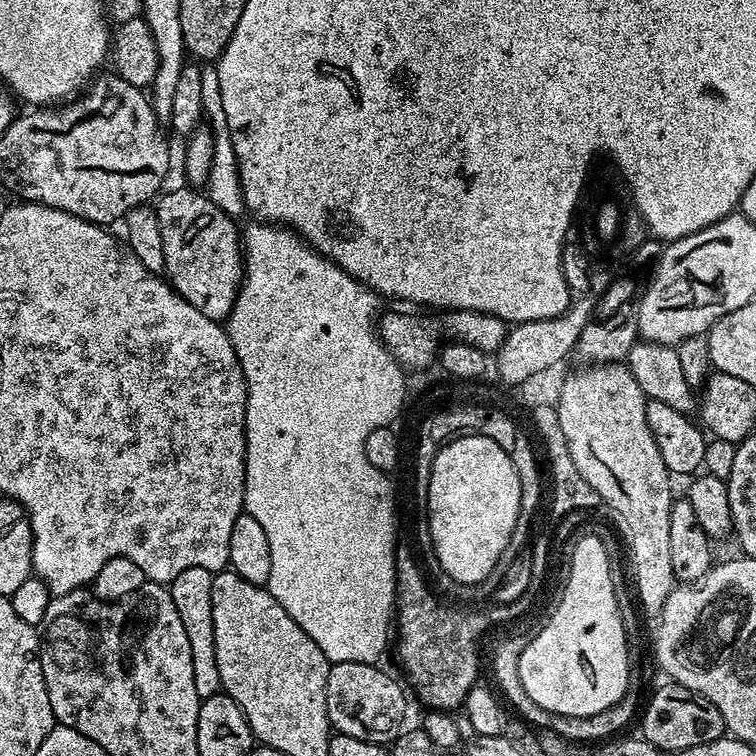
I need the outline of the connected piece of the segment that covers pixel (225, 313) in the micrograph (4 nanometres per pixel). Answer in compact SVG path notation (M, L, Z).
M192 186L183 187L165 191L154 204L162 232L164 272L173 292L190 302L194 310L206 314L206 318L224 322L232 313L236 295L244 283L242 232L239 227L236 229L237 221L227 216L207 194Z

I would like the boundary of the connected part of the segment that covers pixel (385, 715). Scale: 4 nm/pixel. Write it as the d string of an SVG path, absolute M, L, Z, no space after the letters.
M332 664L326 678L326 714L329 725L341 736L362 738L362 742L391 745L406 728L404 715L408 712L408 700L404 697L405 685L401 681L400 684L376 664Z

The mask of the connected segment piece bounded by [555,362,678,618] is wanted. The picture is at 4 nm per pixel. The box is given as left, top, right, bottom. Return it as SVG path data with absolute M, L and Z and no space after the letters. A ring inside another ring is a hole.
M627 363L594 364L579 370L581 372L573 371L565 378L560 400L555 405L558 422L562 426L562 434L566 434L566 446L570 450L570 458L574 458L574 466L578 466L578 474L600 495L603 507L612 511L616 528L628 547L636 596L645 614L656 618L668 595L677 587L678 577L670 562L670 510L674 499L674 480L666 462L662 462L662 454L658 454L658 442L654 442L654 434L650 434L650 422L646 420L649 399L638 386Z

